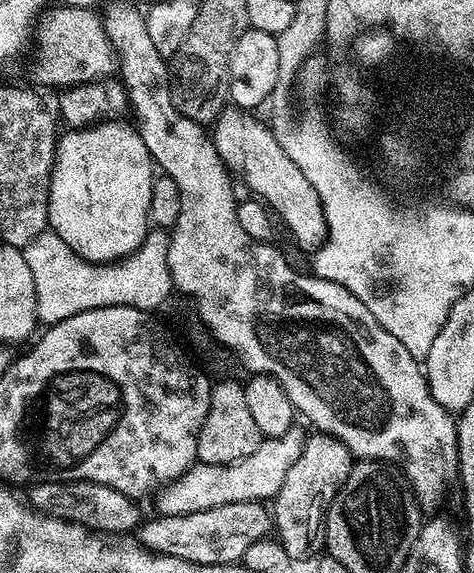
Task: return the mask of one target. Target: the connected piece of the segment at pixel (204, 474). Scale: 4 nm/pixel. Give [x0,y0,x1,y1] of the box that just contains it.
[155,425,306,515]

